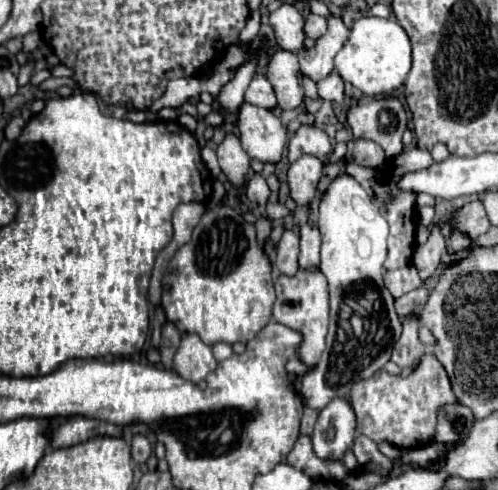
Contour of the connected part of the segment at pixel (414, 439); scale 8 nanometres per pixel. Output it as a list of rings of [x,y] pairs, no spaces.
[[[426,354],[418,370],[406,378],[382,370],[370,380],[360,380],[350,390],[350,404],[358,420],[358,434],[364,434],[374,442],[390,442],[398,448],[428,446],[434,436],[438,408],[452,402],[456,402],[456,396],[450,390],[448,374],[432,354]]]

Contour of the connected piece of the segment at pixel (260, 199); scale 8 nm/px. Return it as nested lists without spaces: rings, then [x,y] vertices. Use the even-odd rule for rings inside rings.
[[[254,174],[254,178],[248,180],[248,184],[246,184],[246,196],[248,196],[248,200],[254,206],[264,206],[268,202],[270,194],[272,194],[272,190],[270,190],[268,182],[260,174]]]

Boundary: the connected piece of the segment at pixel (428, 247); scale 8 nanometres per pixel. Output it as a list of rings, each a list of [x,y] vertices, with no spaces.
[[[428,238],[426,244],[414,250],[412,264],[418,268],[418,274],[422,280],[426,280],[440,264],[442,254],[446,252],[446,240],[444,238]]]

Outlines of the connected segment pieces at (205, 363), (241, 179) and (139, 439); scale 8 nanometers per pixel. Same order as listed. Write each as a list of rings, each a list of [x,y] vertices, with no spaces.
[[[184,334],[182,342],[174,356],[174,370],[196,384],[198,388],[206,388],[206,376],[210,370],[218,366],[216,358],[212,356],[212,348],[204,344],[194,334]]]
[[[228,134],[216,152],[220,168],[226,174],[228,182],[236,188],[244,186],[246,174],[250,170],[250,156],[246,156],[246,150],[242,148],[240,140],[234,134]]]
[[[134,436],[132,440],[132,460],[136,464],[144,464],[152,454],[152,446],[146,436]]]

